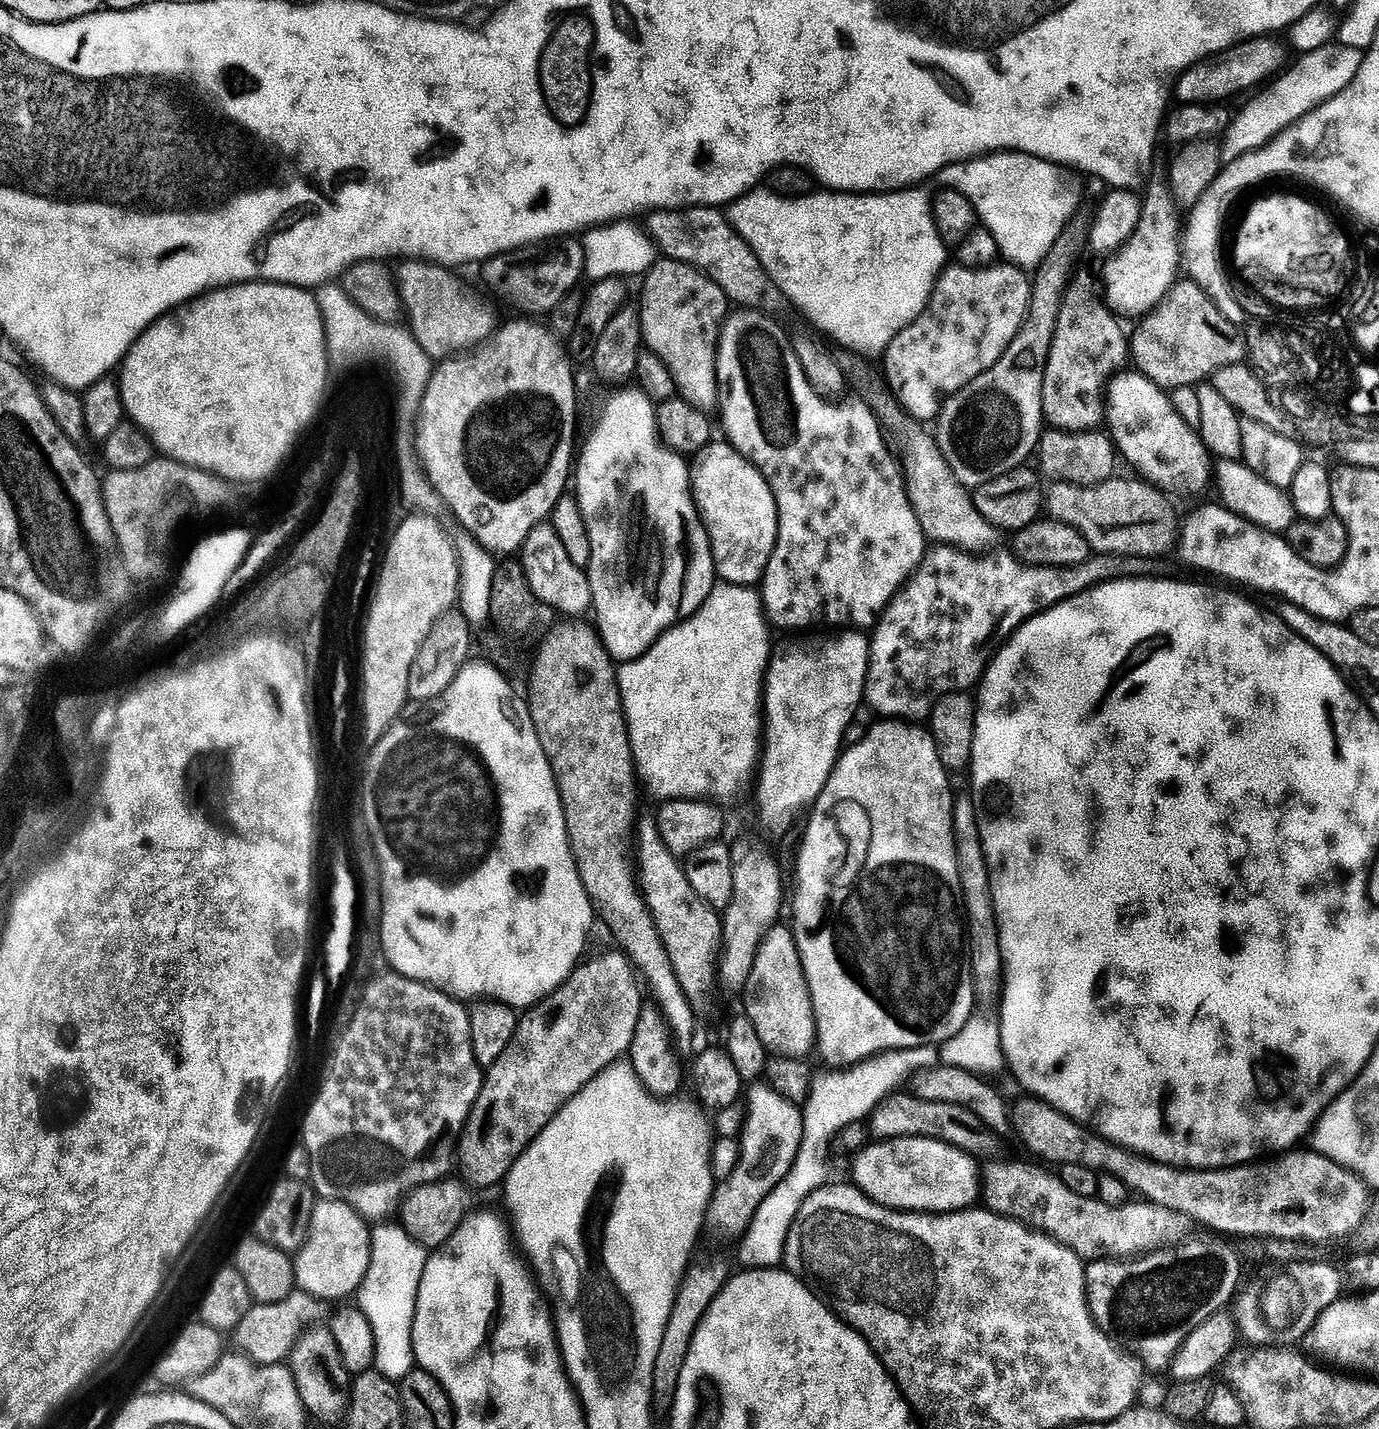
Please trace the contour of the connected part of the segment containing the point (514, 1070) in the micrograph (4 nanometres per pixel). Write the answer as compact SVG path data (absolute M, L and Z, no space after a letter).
M621 951L610 952L604 954L590 962L577 965L572 976L562 985L556 992L552 992L546 999L541 1000L539 1004L527 1009L520 1016L520 1025L514 1034L514 1042L510 1042L510 1046L506 1046L506 1054L502 1054L502 1058L498 1058L498 1062L494 1062L494 1066L490 1066L484 1073L484 1085L478 1094L478 1102L474 1102L472 1113L468 1115L468 1120L464 1124L464 1130L458 1137L458 1172L462 1175L463 1183L469 1189L476 1188L492 1188L503 1185L508 1178L508 1171L516 1165L516 1159L528 1149L529 1144L539 1136L542 1129L559 1114L573 1098L579 1094L598 1074L602 1074L602 1070L606 1070L610 1065L623 1061L625 1057L631 1053L632 1043L634 1042L634 1034L640 1025L640 1015L646 1007L646 996L640 993L638 986L638 976L635 969L631 965L631 961Z

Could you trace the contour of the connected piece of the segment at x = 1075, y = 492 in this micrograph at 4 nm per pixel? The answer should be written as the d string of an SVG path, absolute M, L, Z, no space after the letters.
M1113 478L1102 482L1098 486L1093 488L1078 488L1072 484L1062 484L1059 482L1051 485L1046 492L1046 512L1051 519L1060 520L1064 524L1074 526L1074 530L1078 530L1082 534L1082 538L1086 538L1088 545L1092 547L1093 553L1102 556L1126 556L1129 558L1161 558L1168 551L1175 549L1178 544L1178 537L1181 530L1181 525L1178 523L1178 516L1176 520L1176 512L1172 509L1173 501L1169 497L1165 496L1163 492L1159 490L1155 485L1145 482L1143 479L1137 478L1138 480L1120 480L1121 478Z

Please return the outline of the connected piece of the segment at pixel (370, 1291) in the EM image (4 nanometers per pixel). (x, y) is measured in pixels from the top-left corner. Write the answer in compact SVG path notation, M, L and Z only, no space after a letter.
M380 1222L371 1229L372 1257L367 1281L358 1296L358 1311L372 1327L373 1342L378 1346L379 1367L403 1373L414 1364L412 1327L416 1317L418 1286L428 1259L426 1249L410 1237L406 1229L399 1223L388 1223L392 1222Z

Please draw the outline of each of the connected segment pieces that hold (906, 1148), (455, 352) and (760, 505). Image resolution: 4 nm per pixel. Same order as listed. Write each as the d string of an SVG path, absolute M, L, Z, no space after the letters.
M898 1138L872 1142L855 1157L854 1162L856 1187L884 1208L947 1214L971 1209L975 1205L972 1203L982 1196L982 1172L977 1161L940 1140Z
M404 262L400 266L400 272L398 268L400 297L404 299L407 319L409 321L412 319L410 331L422 346L424 353L432 357L433 361L447 362L469 350L479 349L481 347L479 344L484 339L487 341L497 331L498 323L496 324L495 318L492 317L491 310L458 277L451 276L448 273L451 271L447 267L431 262Z
M728 442L705 445L695 454L690 471L692 500L712 545L715 575L725 584L759 585L776 548L780 521L776 499L766 478Z

